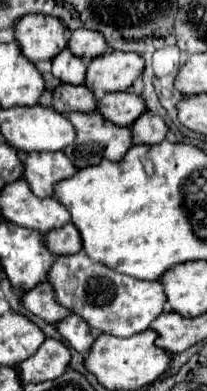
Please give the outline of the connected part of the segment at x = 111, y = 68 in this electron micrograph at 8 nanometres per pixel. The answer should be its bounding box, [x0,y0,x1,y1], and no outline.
[86,52,144,96]

